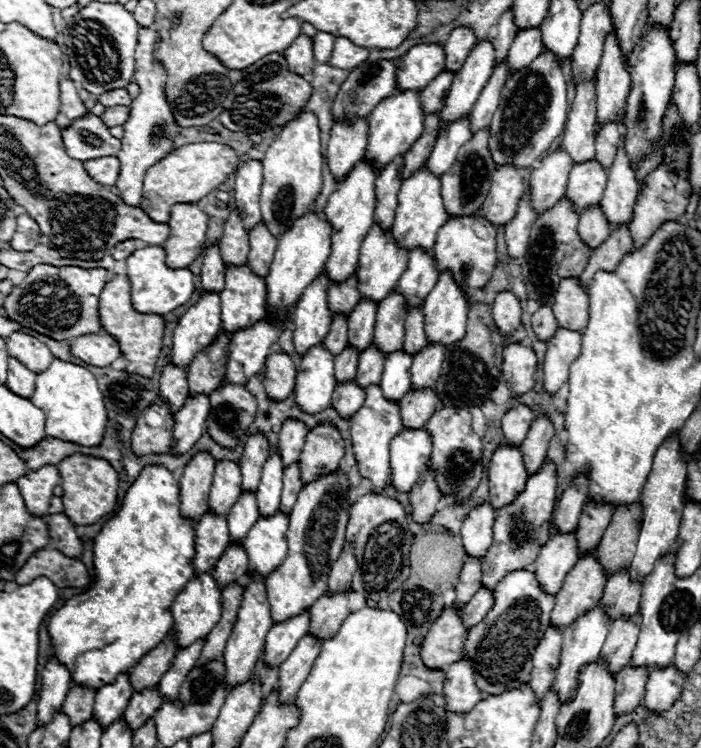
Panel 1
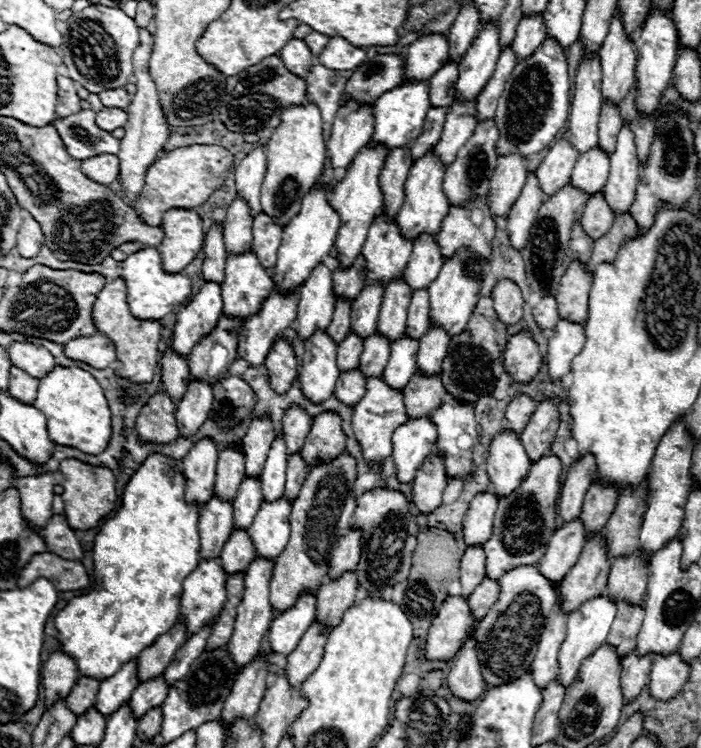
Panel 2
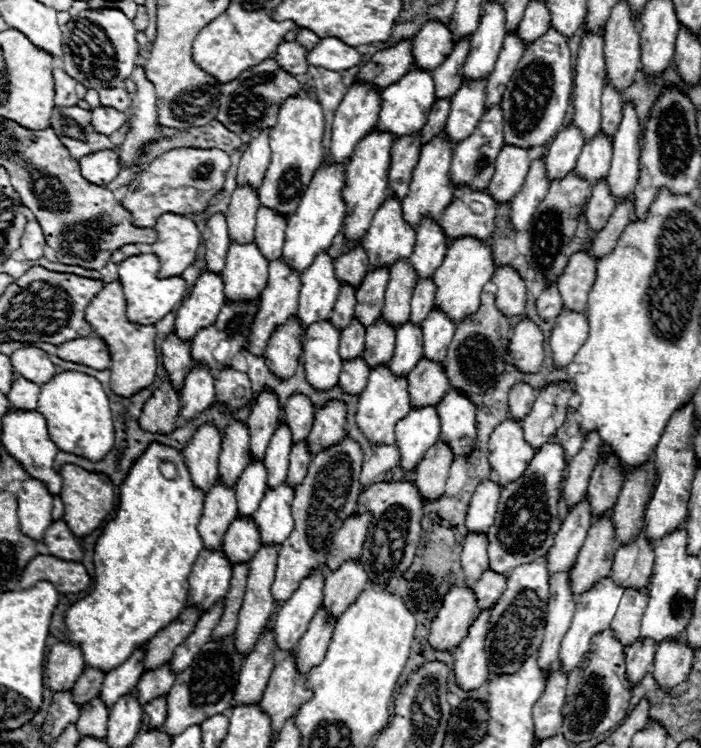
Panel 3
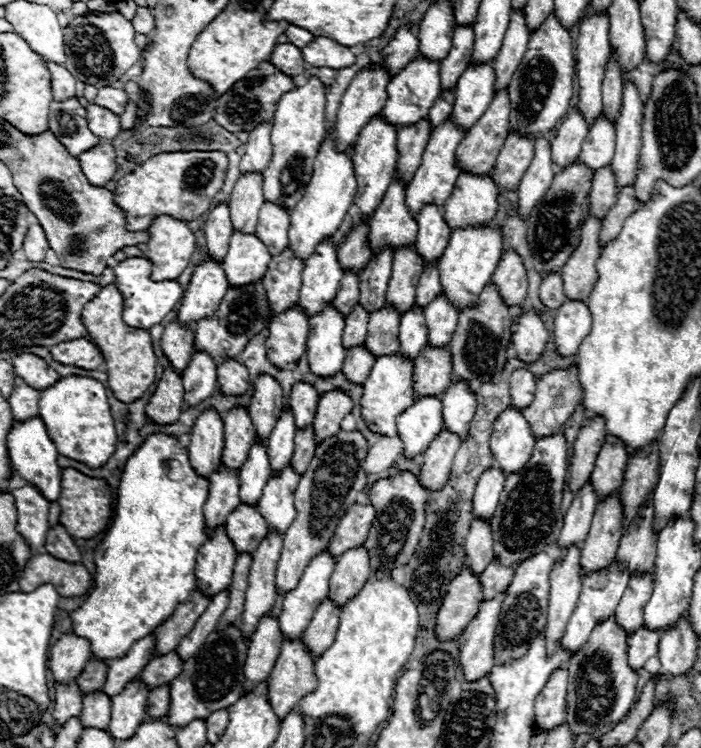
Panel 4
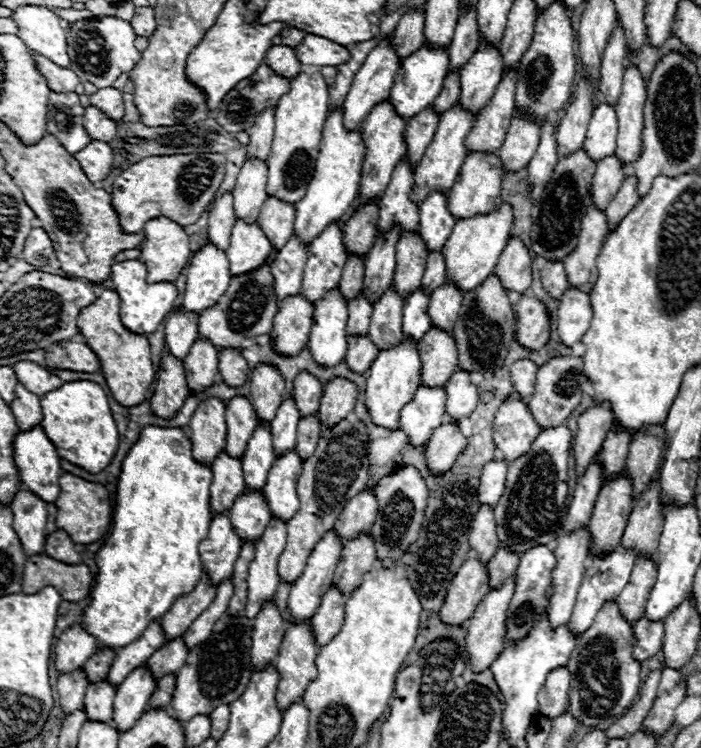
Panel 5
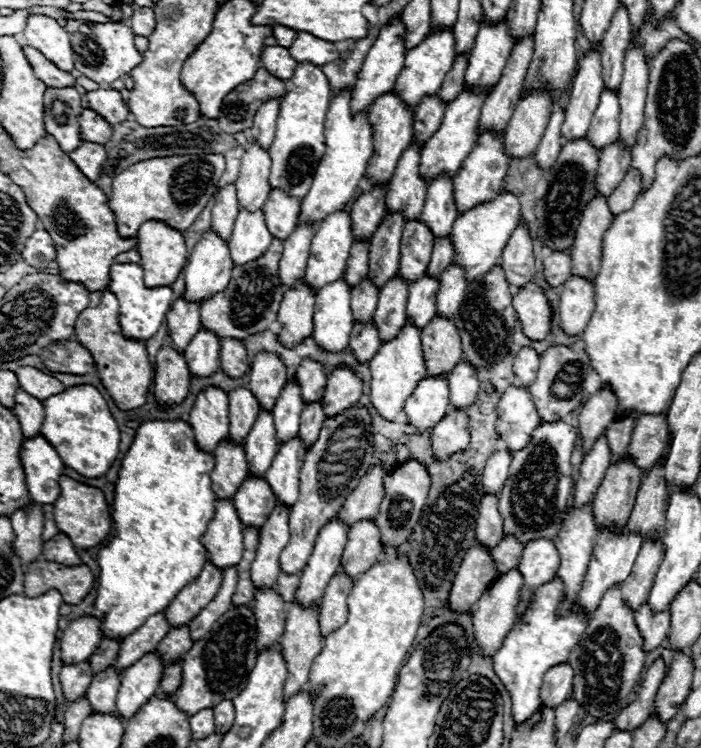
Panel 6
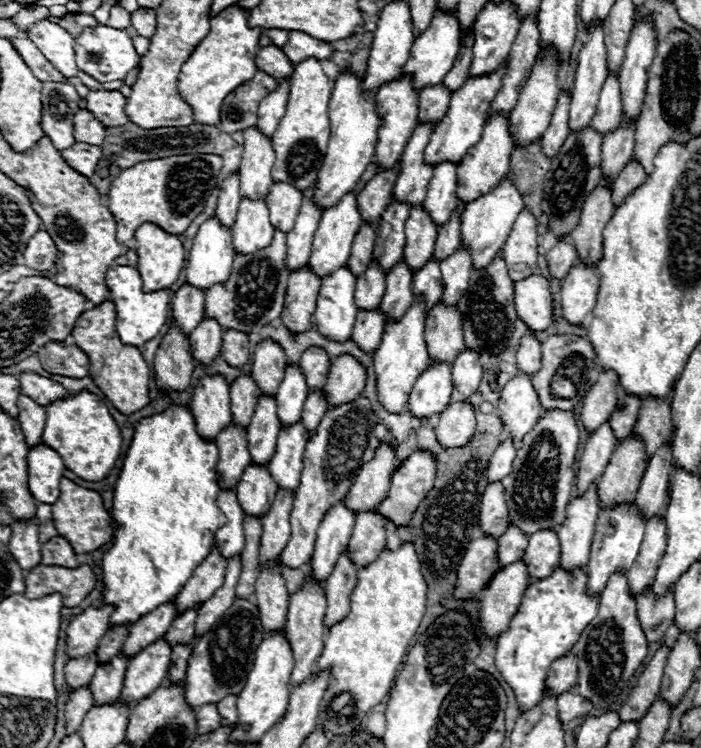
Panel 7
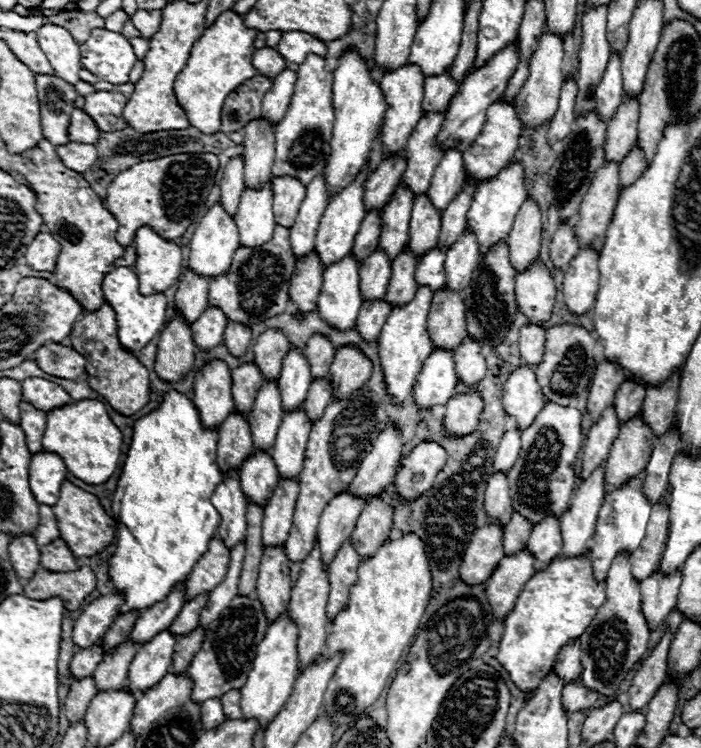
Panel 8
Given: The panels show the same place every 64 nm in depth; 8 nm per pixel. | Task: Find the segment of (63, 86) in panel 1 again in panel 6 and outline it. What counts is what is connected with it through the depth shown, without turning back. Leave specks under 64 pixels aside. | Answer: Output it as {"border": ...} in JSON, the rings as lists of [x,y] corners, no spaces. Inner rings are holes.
{"border":[[[22,46],[26,58],[30,60],[30,66],[34,66],[34,74],[38,74],[38,78],[42,78],[42,82],[46,82],[46,86],[54,86],[54,88],[62,88],[62,86],[74,86],[74,76],[68,72],[58,70],[58,66],[54,66],[42,52],[34,50],[32,46]]]}

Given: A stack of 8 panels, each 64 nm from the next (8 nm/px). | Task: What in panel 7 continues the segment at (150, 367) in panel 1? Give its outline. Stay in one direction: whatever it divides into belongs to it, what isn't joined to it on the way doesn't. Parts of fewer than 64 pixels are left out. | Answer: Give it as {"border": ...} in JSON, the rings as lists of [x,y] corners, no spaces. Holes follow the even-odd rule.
{"border":[[[104,300],[100,306],[86,310],[78,318],[72,338],[74,338],[74,344],[88,354],[92,380],[116,410],[122,410],[122,414],[132,414],[150,402],[148,398],[150,366],[144,362],[138,348],[126,346],[120,342],[116,334],[116,308],[110,300]]]}

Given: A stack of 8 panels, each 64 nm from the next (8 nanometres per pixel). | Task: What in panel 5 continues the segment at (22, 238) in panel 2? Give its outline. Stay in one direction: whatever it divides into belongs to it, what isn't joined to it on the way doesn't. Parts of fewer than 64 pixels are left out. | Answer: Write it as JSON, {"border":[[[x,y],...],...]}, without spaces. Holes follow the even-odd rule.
{"border":[[[34,228],[24,244],[24,260],[32,266],[46,266],[50,254],[54,254],[52,242],[44,228]]]}

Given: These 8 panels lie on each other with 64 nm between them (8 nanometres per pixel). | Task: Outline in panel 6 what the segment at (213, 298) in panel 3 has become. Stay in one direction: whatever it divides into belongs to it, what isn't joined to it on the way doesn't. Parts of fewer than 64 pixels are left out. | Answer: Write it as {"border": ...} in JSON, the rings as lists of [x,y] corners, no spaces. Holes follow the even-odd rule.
{"border":[[[212,228],[198,240],[188,256],[184,268],[186,276],[186,298],[204,302],[212,294],[224,290],[230,282],[232,258],[228,242],[222,240]]]}

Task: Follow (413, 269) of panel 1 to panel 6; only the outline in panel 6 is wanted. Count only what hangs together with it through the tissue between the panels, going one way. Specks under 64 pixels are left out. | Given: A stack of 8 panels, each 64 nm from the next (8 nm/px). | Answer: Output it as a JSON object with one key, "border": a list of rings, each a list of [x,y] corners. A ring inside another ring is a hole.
{"border":[[[438,174],[428,186],[422,220],[428,222],[428,228],[432,230],[434,238],[440,238],[450,234],[456,216],[458,216],[458,210],[454,204],[452,178],[448,174]]]}

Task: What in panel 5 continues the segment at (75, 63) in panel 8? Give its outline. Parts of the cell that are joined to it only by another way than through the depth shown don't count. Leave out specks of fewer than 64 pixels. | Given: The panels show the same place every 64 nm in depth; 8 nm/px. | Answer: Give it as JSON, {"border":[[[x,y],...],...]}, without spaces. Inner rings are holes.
{"border":[[[20,6],[12,12],[20,32],[18,36],[26,46],[62,68],[70,68],[66,30],[60,26],[60,18],[42,6]]]}

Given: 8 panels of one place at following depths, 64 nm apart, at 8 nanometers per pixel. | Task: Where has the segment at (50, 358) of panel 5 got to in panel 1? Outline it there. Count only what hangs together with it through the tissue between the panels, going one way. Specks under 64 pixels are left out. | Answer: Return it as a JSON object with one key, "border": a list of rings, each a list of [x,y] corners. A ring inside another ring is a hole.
{"border":[[[106,332],[88,334],[88,336],[80,336],[80,338],[72,340],[70,352],[72,352],[72,356],[84,360],[86,364],[94,364],[98,368],[106,368],[116,358],[120,358],[118,342]]]}

